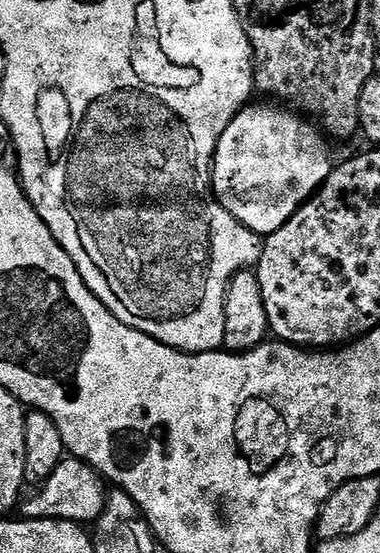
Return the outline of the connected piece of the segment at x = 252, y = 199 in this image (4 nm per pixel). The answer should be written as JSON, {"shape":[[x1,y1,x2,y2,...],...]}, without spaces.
{"shape":[[250,104,236,114,227,124,213,157,213,191,219,204,258,236,268,236,283,228,297,209,321,189,335,165,326,135,308,117,281,104,269,105,273,106]]}

